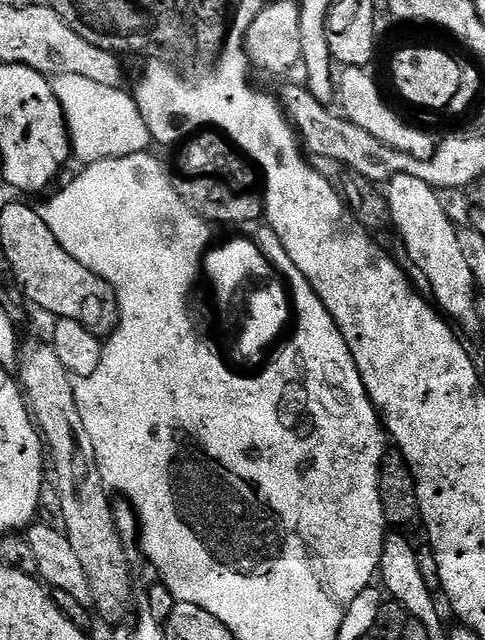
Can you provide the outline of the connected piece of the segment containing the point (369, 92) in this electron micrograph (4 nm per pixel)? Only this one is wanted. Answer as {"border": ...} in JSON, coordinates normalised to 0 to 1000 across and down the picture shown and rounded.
{"border":[[[713,105],[703,109],[693,127],[693,152],[705,156],[703,175],[713,188],[734,192],[734,198],[746,198],[759,205],[759,211],[775,211],[800,230],[808,230],[827,239],[849,242],[858,248],[872,252],[882,248],[899,231],[899,214],[887,208],[876,208],[870,202],[852,202],[837,189],[827,189],[808,172],[796,166],[796,158],[788,153],[788,145],[779,141],[779,133],[755,116],[757,109],[746,105]]]}

